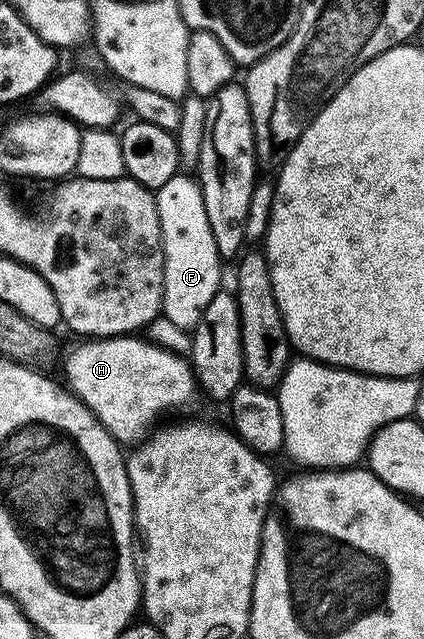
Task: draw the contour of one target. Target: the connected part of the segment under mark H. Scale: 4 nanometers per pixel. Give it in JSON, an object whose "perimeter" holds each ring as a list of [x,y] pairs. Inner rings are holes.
{"perimeter":[[[141,337],[89,339],[63,355],[68,390],[122,445],[140,444],[160,415],[187,406],[199,391],[190,360],[184,354],[158,347],[148,338],[137,338]]]}

